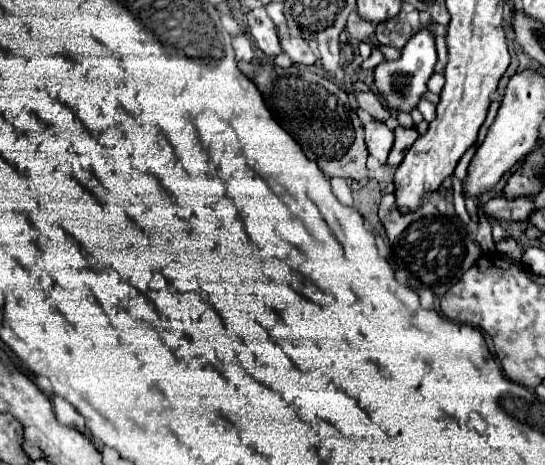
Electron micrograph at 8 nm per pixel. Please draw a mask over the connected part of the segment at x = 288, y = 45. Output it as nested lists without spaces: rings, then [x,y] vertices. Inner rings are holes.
[[[282,26],[278,30],[278,36],[280,36],[280,44],[282,44],[282,50],[292,58],[292,62],[296,64],[314,64],[314,54],[310,50],[310,46],[306,44],[304,38],[298,38],[298,36],[292,36],[290,32],[282,32]]]

